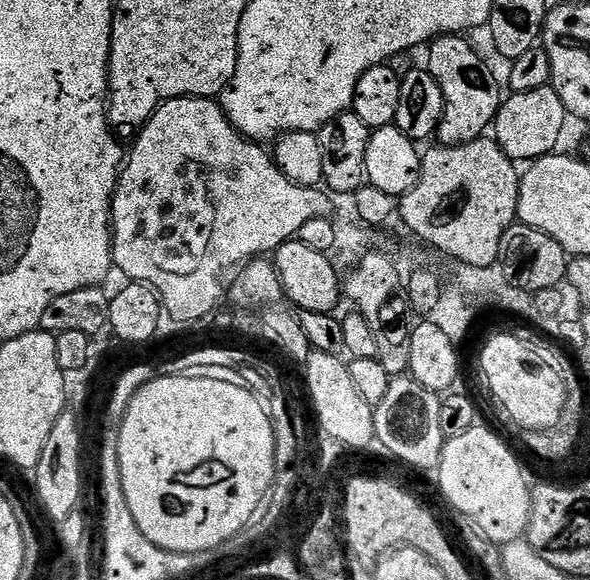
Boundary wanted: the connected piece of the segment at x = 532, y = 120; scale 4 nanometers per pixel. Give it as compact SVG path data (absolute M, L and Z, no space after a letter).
M553 85L536 88L532 92L511 93L494 118L492 137L515 164L529 164L559 149L558 141L562 138L566 121L566 109Z

